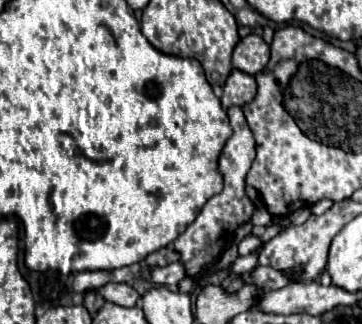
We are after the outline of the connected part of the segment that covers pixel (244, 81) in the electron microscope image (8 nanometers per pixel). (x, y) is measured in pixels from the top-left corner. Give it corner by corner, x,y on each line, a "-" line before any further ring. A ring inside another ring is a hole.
233,70
231,76
227,78
225,86
223,86
221,104
223,104
223,108
245,106
245,104
249,104
253,100
255,94
257,94
255,78
241,72
241,70

